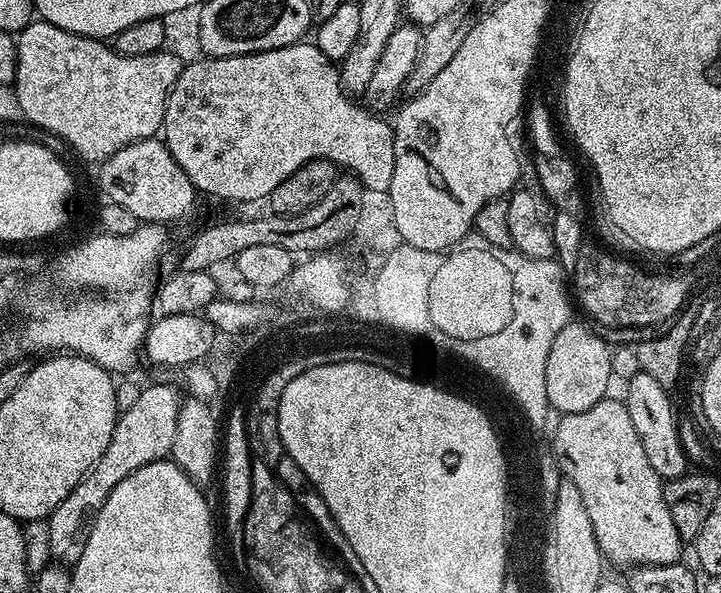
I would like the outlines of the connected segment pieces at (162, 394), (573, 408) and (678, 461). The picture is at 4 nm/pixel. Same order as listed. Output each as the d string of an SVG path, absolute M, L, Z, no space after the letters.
M155 383L149 388L141 387L134 406L117 415L110 446L106 446L102 458L94 462L94 466L84 475L82 482L78 482L76 489L52 511L47 519L50 530L50 550L53 557L61 556L60 560L65 565L74 565L78 562L78 558L82 558L82 550L86 550L86 538L90 534L92 523L96 521L98 510L106 506L106 498L110 498L110 490L114 490L114 486L118 486L122 478L134 474L134 470L150 462L163 460L172 451L182 396L179 396L181 393L171 383Z
M577 322L558 330L550 356L546 358L546 398L557 413L567 414L590 410L599 400L609 395L608 383L614 380L611 370L613 349L600 332Z
M636 372L632 377L626 380L628 386L628 396L626 403L630 422L634 422L634 430L638 430L638 438L642 442L642 450L646 450L646 458L650 466L665 481L673 480L676 476L682 476L689 471L690 461L680 444L680 430L678 419L672 413L672 400L669 389L663 388L650 374L645 372Z

